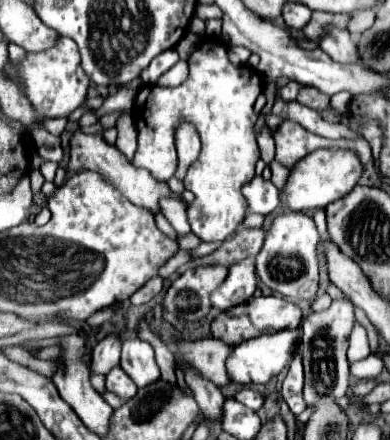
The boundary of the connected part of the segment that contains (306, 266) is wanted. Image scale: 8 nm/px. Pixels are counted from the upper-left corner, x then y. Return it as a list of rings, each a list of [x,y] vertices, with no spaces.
[[[283,212],[279,214],[265,234],[263,248],[255,256],[255,272],[265,286],[279,292],[291,302],[313,300],[319,290],[319,260],[317,260],[319,234],[315,222],[305,212]]]

